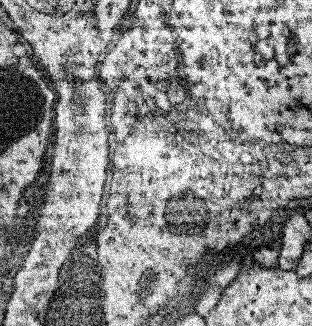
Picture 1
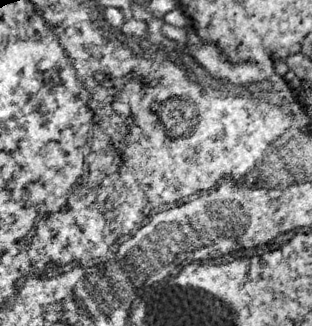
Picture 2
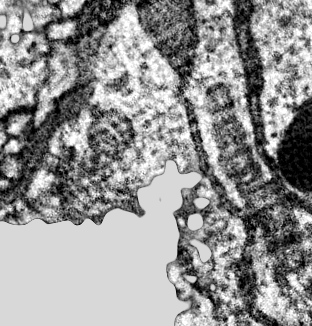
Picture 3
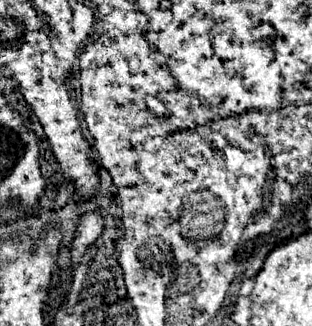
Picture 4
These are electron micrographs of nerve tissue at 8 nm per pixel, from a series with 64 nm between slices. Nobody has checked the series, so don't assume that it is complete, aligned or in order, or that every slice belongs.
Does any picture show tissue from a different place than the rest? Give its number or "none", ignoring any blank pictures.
none

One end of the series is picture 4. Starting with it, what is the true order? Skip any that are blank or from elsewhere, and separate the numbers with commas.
4, 1, 3, 2

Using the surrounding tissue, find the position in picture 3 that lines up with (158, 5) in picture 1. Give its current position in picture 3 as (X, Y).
(221, 307)

